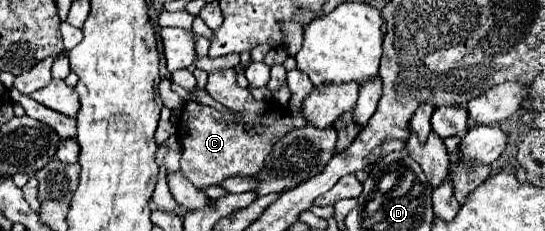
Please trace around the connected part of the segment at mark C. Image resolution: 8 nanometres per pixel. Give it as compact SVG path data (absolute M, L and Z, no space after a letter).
M235 69L209 73L209 81L205 85L207 93L219 101L229 111L217 111L213 107L199 105L195 101L187 101L181 107L179 117L179 141L183 147L181 153L181 173L195 185L219 185L227 177L249 177L249 173L257 173L263 167L265 157L269 155L271 147L287 135L291 129L305 127L307 121L303 119L302 111L292 115L281 105L273 101L257 101L249 89L241 89L235 79Z

